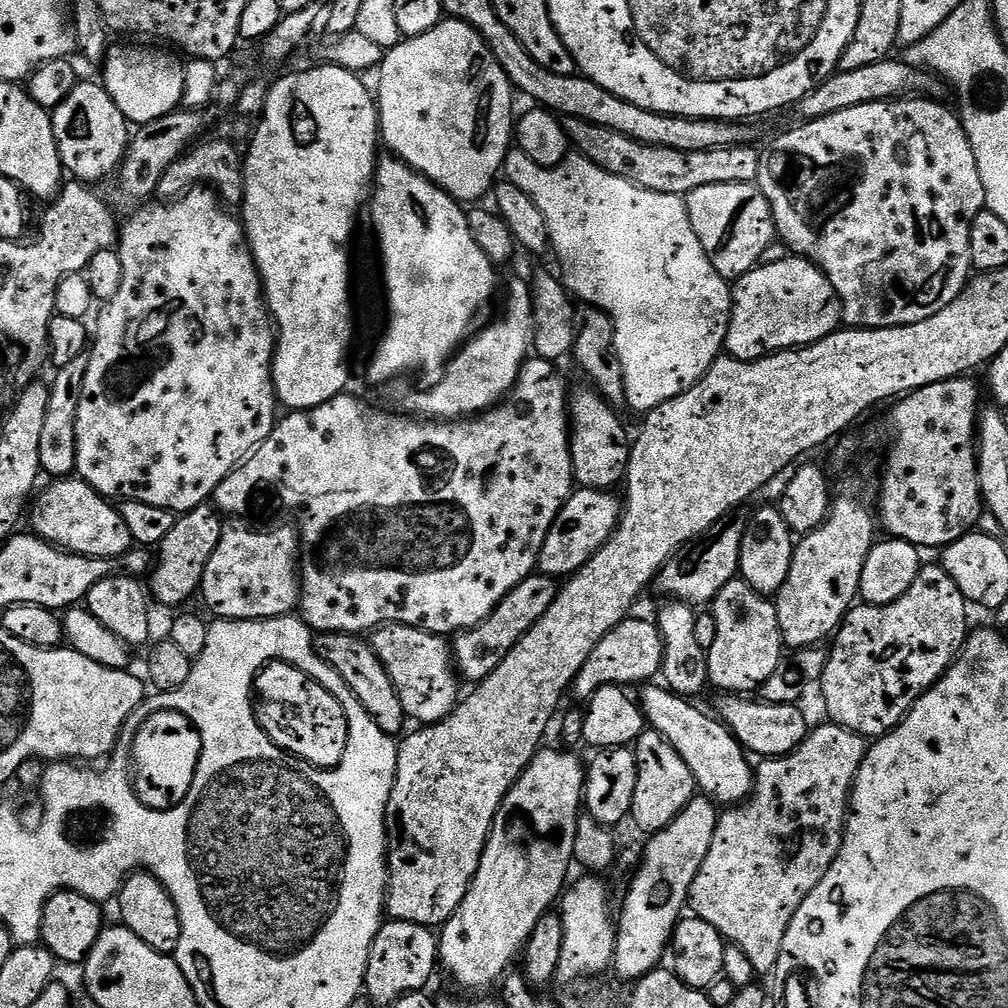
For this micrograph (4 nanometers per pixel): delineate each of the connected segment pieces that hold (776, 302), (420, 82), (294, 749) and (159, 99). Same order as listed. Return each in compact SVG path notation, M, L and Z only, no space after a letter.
M788 254L785 257L785 260L776 260L773 264L761 263L735 281L726 352L736 360L760 360L773 352L786 352L789 348L802 348L805 344L825 340L829 334L837 331L841 323L840 301L824 271L802 256Z
M445 18L441 20L438 26L434 26L434 30L430 30L421 36L410 36L401 39L399 44L387 49L383 53L383 60L378 67L378 73L380 73L378 111L380 114L380 134L383 147L388 147L387 151L395 156L397 160L402 161L403 164L409 164L415 172L421 172L427 180L437 184L445 194L457 202L465 202L464 200L476 202L479 201L476 200L479 196L487 197L490 187L497 179L497 177L495 178L496 172L498 176L498 173L504 167L504 159L508 156L514 144L514 115L512 116L512 96L514 97L514 89L511 82L506 78L502 66L498 66L494 54L490 54L490 50L484 45L482 37L470 25L461 20Z
M274 661L276 666L266 670L262 680L252 683L252 709L255 720L265 734L270 734L278 750L293 754L293 759L326 774L339 771L339 764L345 757L348 720L338 698L318 682L312 674L302 674L296 664Z
M132 44L125 48L109 47L108 59L102 65L102 83L118 110L133 125L149 124L181 107L185 65L179 55L168 52L160 48L135 48Z

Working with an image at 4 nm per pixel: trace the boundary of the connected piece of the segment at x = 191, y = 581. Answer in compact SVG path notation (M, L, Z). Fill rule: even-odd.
M211 503L199 504L193 512L185 512L177 519L174 530L170 530L158 545L158 563L150 573L150 592L155 603L157 600L160 604L184 604L199 593L202 574L206 574L206 562L210 562L218 538L222 538L224 525L221 513Z

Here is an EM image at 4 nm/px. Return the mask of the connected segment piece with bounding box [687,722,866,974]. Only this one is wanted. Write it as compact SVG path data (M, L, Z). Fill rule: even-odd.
M824 722L821 728L813 727L806 739L788 756L761 759L760 768L758 764L754 772L751 796L735 806L725 807L719 813L714 830L714 842L710 842L710 854L706 854L706 862L702 862L702 870L698 870L698 878L694 878L694 886L690 886L687 907L690 909L691 915L702 918L702 922L710 922L710 926L714 926L714 930L718 930L718 934L722 934L727 943L736 944L738 950L742 950L742 954L746 954L746 958L750 958L750 966L754 966L754 970L758 974L770 974L776 969L778 954L782 950L782 938L786 938L786 930L790 926L798 906L802 906L802 902L812 893L814 886L818 886L818 882L822 882L822 878L826 878L826 870L830 870L830 866L842 846L844 822L848 818L852 784L864 761L865 751L865 737L837 724Z

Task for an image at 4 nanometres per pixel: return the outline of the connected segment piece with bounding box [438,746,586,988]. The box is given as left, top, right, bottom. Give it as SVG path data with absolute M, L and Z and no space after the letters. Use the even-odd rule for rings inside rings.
M541 747L506 794L492 823L492 833L488 835L470 890L466 898L462 898L458 910L439 929L439 963L443 971L445 968L464 988L499 985L505 979L512 959L523 953L534 926L538 926L538 918L545 916L559 901L569 883L568 867L574 864L574 834L582 815L586 764L575 756L575 751L555 752L548 747Z

